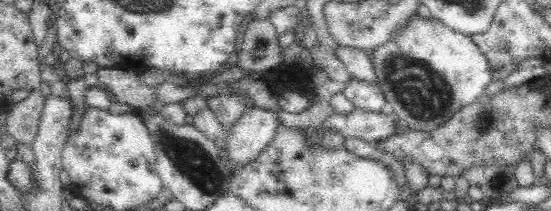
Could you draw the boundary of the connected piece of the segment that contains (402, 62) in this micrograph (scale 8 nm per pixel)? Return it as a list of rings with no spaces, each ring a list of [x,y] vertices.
[[[435,18],[414,19],[407,29],[379,48],[372,55],[378,74],[378,86],[385,95],[388,110],[400,120],[407,121],[412,131],[432,131],[443,121],[450,119],[455,111],[462,109],[486,91],[496,71],[487,56],[471,40],[470,36],[454,31]]]

